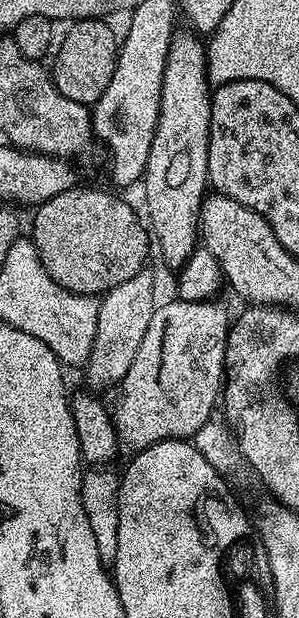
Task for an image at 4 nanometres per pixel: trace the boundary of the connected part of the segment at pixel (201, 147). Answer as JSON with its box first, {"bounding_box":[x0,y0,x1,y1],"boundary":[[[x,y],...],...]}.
{"bounding_box":[144,31,212,270],"boundary":[[[179,31],[170,42],[166,55],[164,78],[160,90],[160,114],[156,134],[148,150],[148,166],[144,177],[146,184],[146,212],[150,215],[148,228],[156,241],[156,252],[173,270],[181,269],[200,244],[202,204],[208,195],[208,146],[210,145],[210,98],[212,85],[206,74],[206,44],[193,31]]]}

